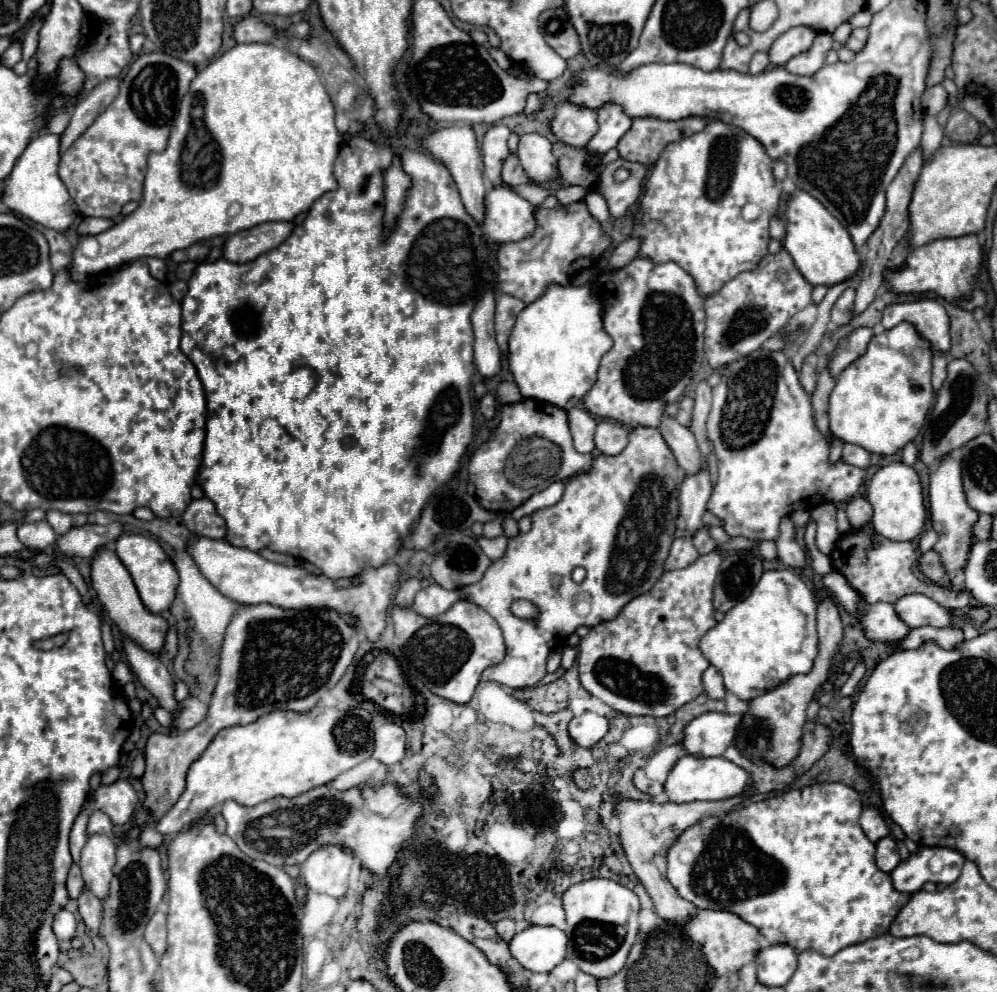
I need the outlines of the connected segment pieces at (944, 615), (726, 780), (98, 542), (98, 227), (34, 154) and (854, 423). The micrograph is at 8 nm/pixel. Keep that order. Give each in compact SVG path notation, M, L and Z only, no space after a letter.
M904 595L902 599L898 599L894 603L896 607L896 615L900 615L900 619L904 619L904 623L908 623L910 629L916 627L924 627L924 625L934 625L934 627L960 627L966 635L966 639L974 639L978 635L978 631L964 621L964 617L954 617L950 615L948 609L944 609L942 605L938 605L934 599L926 597L926 595Z
M684 755L682 759L678 759L672 773L668 775L664 789L668 793L668 799L674 803L720 801L720 799L730 799L730 797L742 795L746 791L748 783L750 783L750 773L724 757L696 759L694 755Z
M112 521L110 525L90 525L74 527L62 537L58 537L56 545L60 553L64 555L80 555L80 557L94 557L100 549L104 549L108 543L116 541L124 531L124 525L120 521Z
M84 217L82 223L80 223L80 227L78 227L78 233L80 233L80 235L98 235L98 233L108 231L112 225L114 225L112 219L94 219L94 217Z
M42 133L38 137L38 145L28 145L28 149L18 159L10 177L4 181L2 201L12 211L32 219L34 223L64 233L76 223L78 211L68 195L68 189L58 177L58 163L60 163L60 137L52 133Z
M900 323L868 343L868 351L848 365L830 393L830 433L870 453L894 455L910 443L932 407L932 349L912 323Z

